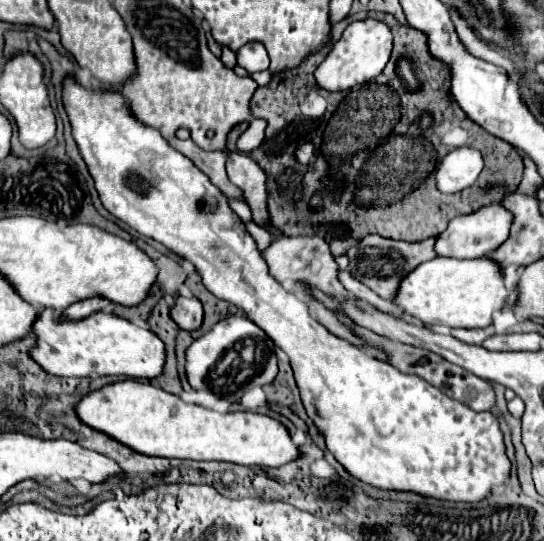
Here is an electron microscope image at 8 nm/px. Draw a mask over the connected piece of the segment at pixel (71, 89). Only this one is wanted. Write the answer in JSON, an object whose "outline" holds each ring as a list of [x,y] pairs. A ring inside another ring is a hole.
{"outline":[[[68,75],[62,79],[62,103],[72,125],[72,137],[96,183],[102,205],[128,227],[152,237],[176,255],[194,263],[210,293],[244,309],[244,313],[272,337],[272,341],[290,357],[302,403],[310,419],[324,433],[326,447],[354,477],[380,489],[416,491],[426,497],[448,501],[480,501],[490,493],[492,485],[508,479],[510,461],[496,417],[488,411],[472,411],[460,401],[446,397],[430,383],[424,383],[424,379],[396,371],[388,363],[322,327],[310,315],[308,305],[302,299],[272,279],[256,241],[246,231],[244,221],[228,205],[228,197],[188,157],[178,153],[160,131],[140,123],[130,109],[130,101],[122,93],[102,91],[100,87],[88,89]],[[130,179],[138,179],[138,185],[134,187]]]}

